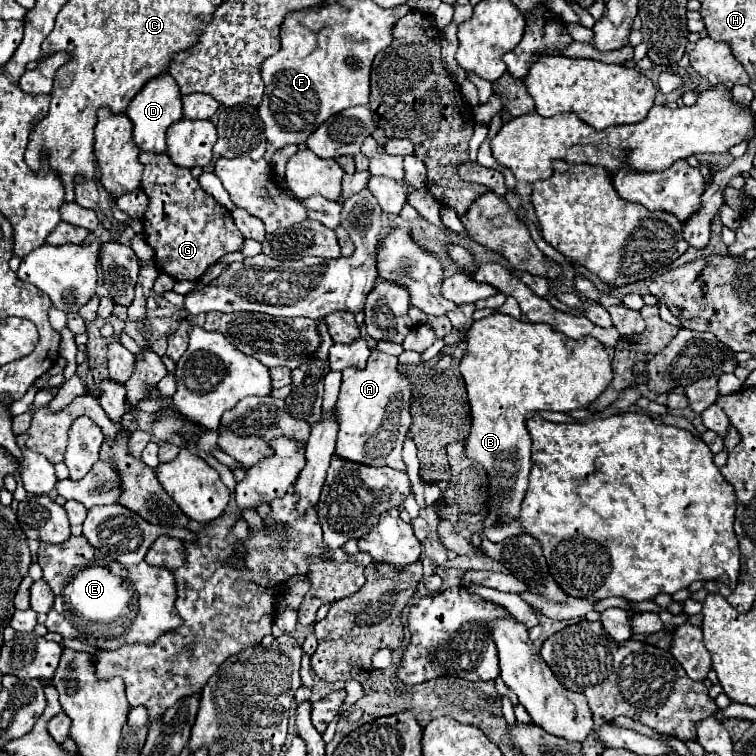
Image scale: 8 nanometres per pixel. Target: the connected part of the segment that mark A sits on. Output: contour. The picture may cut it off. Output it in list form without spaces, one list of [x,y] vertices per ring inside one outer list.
[[[374,350],[364,368],[344,368],[340,396],[336,402],[340,432],[334,454],[360,464],[406,470],[400,452],[412,424],[410,406],[412,382],[406,374],[398,370],[398,358]]]

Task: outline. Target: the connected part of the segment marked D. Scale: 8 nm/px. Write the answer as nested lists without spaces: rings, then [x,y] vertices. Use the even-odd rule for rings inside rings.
[[[164,74],[164,78],[154,78],[152,82],[148,82],[148,86],[144,86],[144,90],[140,90],[140,94],[136,94],[136,98],[130,102],[126,116],[132,120],[134,124],[134,132],[132,132],[132,140],[134,144],[142,150],[142,152],[154,152],[154,154],[166,154],[168,146],[166,146],[166,130],[178,122],[182,116],[182,102],[180,102],[180,92],[176,82],[172,82],[172,76]]]

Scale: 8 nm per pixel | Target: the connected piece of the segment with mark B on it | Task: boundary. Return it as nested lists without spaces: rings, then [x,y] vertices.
[[[494,312],[478,322],[466,332],[468,350],[460,364],[460,374],[464,376],[472,426],[464,440],[464,454],[468,460],[480,462],[488,474],[488,516],[486,526],[496,526],[496,522],[514,522],[520,516],[520,504],[528,488],[530,474],[530,434],[526,430],[526,414],[540,410],[570,412],[590,406],[612,382],[612,366],[606,348],[594,340],[570,340],[560,336],[548,324],[530,324],[512,318],[510,314]]]

